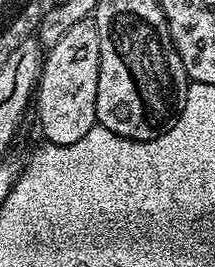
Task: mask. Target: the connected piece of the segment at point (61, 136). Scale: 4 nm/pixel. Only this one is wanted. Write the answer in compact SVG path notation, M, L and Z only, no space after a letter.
M93 19L81 20L48 49L42 74L38 77L36 104L38 120L45 139L52 144L80 142L88 130L96 127L96 86L100 70L100 34Z

